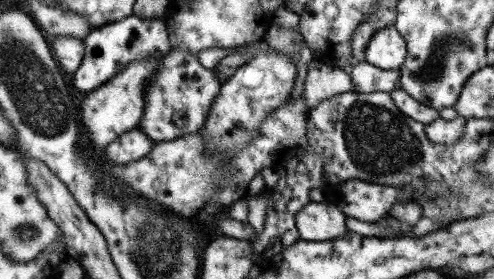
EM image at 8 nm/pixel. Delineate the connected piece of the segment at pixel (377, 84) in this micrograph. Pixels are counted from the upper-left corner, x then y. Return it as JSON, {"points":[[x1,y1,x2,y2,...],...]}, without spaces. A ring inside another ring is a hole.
{"points":[[359,61,353,66,349,75,351,75,355,91,360,93,385,91,389,93,395,89,395,82,399,78,400,70,386,71,369,64,367,61]]}

